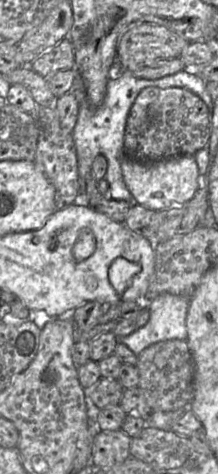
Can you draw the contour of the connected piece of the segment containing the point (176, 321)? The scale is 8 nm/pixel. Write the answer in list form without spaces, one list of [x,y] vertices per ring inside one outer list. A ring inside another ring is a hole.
[[[163,293],[149,306],[147,324],[126,337],[117,337],[117,343],[127,346],[136,356],[156,343],[187,339],[186,317],[190,298]]]

